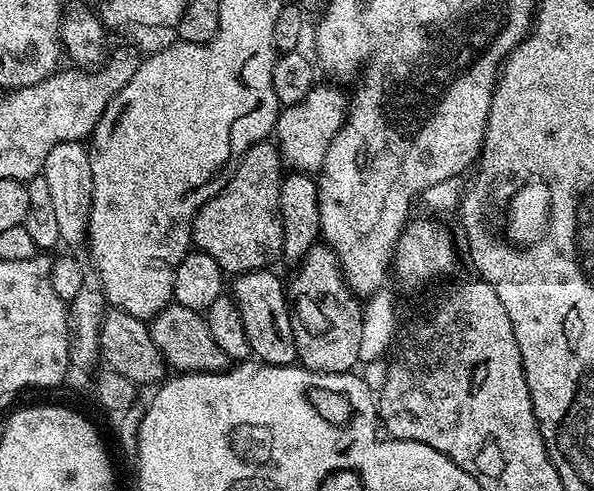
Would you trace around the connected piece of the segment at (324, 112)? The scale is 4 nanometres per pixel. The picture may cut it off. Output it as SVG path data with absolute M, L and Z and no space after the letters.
M316 83L309 90L309 94L301 98L301 102L286 105L285 110L280 111L275 119L273 140L278 147L282 163L297 172L318 173L329 154L333 138L343 129L348 115L349 100L348 97L347 100L343 97L342 90L331 84Z

